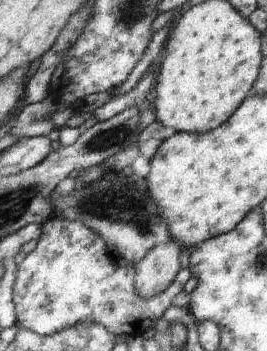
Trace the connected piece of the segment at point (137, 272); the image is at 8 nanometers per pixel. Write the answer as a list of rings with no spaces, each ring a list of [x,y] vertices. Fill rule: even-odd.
[[[169,239],[162,246],[153,247],[134,264],[134,292],[143,300],[157,296],[175,278],[182,248]]]

